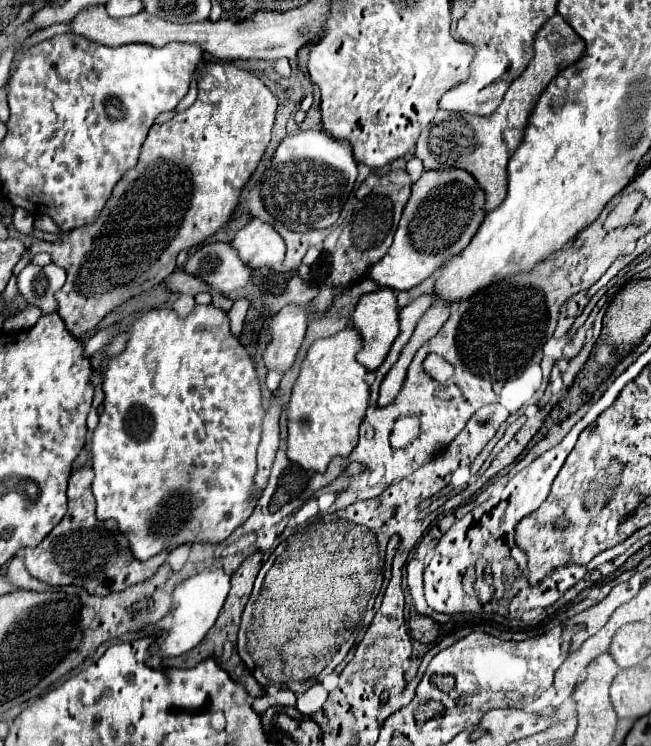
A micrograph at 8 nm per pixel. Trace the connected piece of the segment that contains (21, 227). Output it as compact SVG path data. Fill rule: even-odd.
M15 209L15 215L13 215L13 225L17 231L25 233L25 235L31 235L31 229L33 229L33 217L23 211L23 209Z

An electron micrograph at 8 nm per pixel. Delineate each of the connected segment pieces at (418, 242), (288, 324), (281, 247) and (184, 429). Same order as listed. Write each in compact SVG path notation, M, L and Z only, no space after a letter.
M461 169L427 171L417 183L403 209L395 241L385 257L369 267L367 277L381 287L407 291L431 277L449 257L461 253L485 219L485 195L477 181Z
M287 305L275 317L271 317L271 341L263 353L265 367L287 373L295 363L295 355L303 343L305 329L307 313L301 307Z
M251 219L243 229L239 229L231 245L237 249L241 261L251 269L279 271L285 259L285 241L271 223L261 219Z
M195 305L189 317L179 319L173 309L159 307L143 313L133 325L129 327L131 339L125 347L125 351L117 357L111 359L107 371L105 371L105 381L103 381L103 391L105 391L105 411L99 417L99 425L93 431L91 439L91 455L93 455L93 495L97 499L97 519L115 519L119 523L119 529L127 535L131 543L131 551L139 561L147 561L153 555L161 551L169 551L177 545L183 543L221 543L225 541L239 525L247 521L247 517L253 513L255 503L251 501L251 491L253 491L253 477L257 471L255 455L257 447L261 441L261 421L263 421L263 405L261 405L261 391L255 375L253 361L247 353L247 349L239 343L237 337L231 335L229 331L229 319L223 311L215 309L213 305Z

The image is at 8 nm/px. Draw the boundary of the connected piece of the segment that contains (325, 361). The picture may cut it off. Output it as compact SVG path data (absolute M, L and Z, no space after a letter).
M347 327L333 337L315 341L301 365L287 407L287 457L307 471L323 473L333 457L347 457L357 445L359 425L369 403L369 385L365 383L367 369L355 359L359 349L359 333Z

